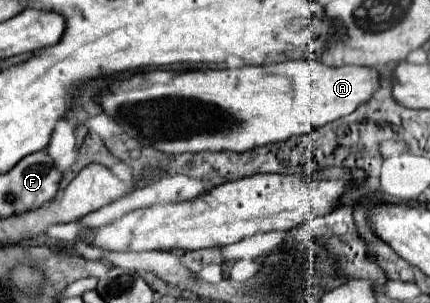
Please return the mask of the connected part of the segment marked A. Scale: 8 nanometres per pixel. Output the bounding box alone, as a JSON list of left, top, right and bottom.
[98,61,380,155]

